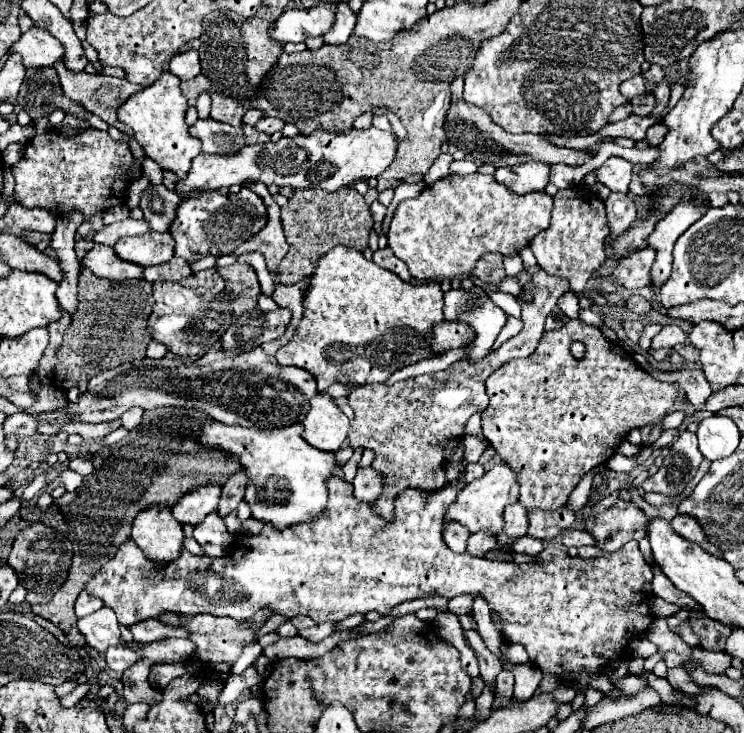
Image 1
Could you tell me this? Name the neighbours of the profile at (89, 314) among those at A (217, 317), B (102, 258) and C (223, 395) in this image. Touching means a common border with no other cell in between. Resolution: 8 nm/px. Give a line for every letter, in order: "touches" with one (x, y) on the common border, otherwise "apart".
A: touches (150, 312)
B: touches (109, 279)
C: touches (109, 369)

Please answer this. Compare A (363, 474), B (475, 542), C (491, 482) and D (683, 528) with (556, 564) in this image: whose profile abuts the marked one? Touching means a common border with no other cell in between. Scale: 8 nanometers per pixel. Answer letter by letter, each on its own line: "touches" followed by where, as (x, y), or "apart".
A: touches (359, 499)
B: touches (474, 555)
C: touches (450, 502)
D: apart

